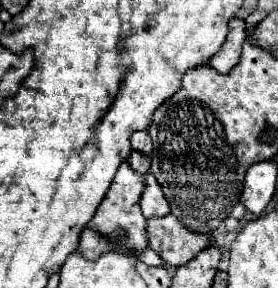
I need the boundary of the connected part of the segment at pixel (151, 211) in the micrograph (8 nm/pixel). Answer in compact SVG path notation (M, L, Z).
M146 173L144 175L146 179L146 187L144 187L144 193L140 197L140 207L142 207L142 213L146 219L150 217L164 217L170 213L170 207L168 207L168 201L162 193L162 187L158 185L158 181L154 179L152 173Z

